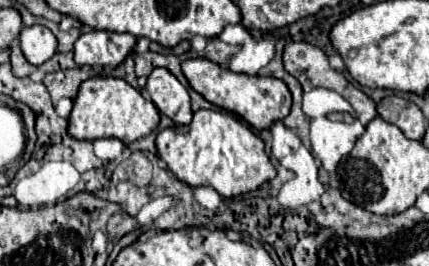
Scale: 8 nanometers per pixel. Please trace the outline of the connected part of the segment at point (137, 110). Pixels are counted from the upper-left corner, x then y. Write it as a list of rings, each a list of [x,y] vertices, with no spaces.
[[[91,77],[79,85],[79,93],[73,99],[73,111],[69,115],[69,135],[95,141],[103,137],[115,137],[123,143],[147,137],[159,125],[159,109],[131,87],[125,79],[115,77]]]

